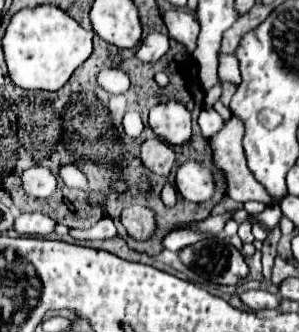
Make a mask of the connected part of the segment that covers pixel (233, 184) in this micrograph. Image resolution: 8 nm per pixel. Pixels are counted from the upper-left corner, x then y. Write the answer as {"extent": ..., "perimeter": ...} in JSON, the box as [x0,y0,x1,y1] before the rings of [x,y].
{"extent":[208,117,280,205],"perimeter":[[[230,117],[228,121],[224,121],[222,129],[216,135],[212,135],[212,139],[208,139],[210,147],[212,147],[212,163],[224,175],[226,185],[228,185],[226,195],[230,199],[238,201],[238,203],[246,203],[246,201],[260,201],[260,203],[266,203],[266,205],[280,203],[272,195],[266,193],[266,189],[256,181],[256,177],[252,175],[252,171],[248,169],[242,139],[244,139],[244,125],[240,125],[240,117]]]}

